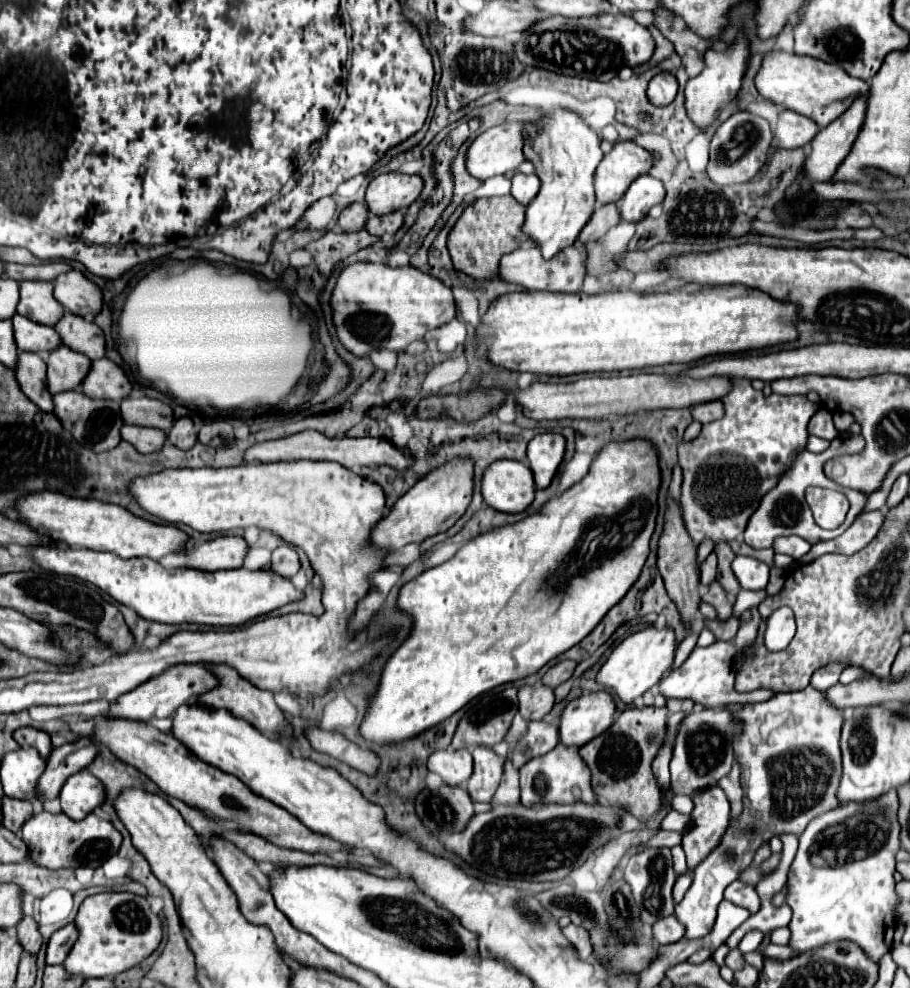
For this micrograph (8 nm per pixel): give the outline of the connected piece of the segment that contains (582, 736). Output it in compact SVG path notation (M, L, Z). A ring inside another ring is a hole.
M607 691L587 693L569 701L559 725L561 743L577 747L589 743L613 725L613 715L615 701Z

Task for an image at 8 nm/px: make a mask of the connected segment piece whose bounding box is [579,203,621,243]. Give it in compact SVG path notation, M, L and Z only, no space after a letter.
M607 203L595 209L595 213L591 215L591 219L587 221L587 225L581 229L579 233L579 241L581 243L591 243L597 241L601 235L605 235L613 225L617 225L621 221L619 209L615 203Z

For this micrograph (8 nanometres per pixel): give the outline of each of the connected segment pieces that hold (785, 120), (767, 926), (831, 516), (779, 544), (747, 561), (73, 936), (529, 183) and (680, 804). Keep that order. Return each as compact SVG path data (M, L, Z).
M781 111L775 127L775 135L779 137L779 145L783 149L805 147L817 135L817 131L819 127L813 119L793 111Z
M761 899L761 909L759 913L751 915L749 921L745 921L729 939L727 939L727 945L733 949L737 947L737 943L741 941L741 937L747 933L747 931L753 931L753 929L759 929L761 933L771 933L773 929L777 927L787 927L791 921L791 909L787 905L781 905L781 907L775 907L771 905L771 899Z
M820 488L807 490L805 499L813 511L813 517L823 529L837 529L849 511L849 501L843 493Z
M789 535L789 537L777 537L773 541L773 549L775 549L775 553L785 553L793 559L801 559L805 553L809 553L811 545L797 535Z
M737 555L731 567L743 589L749 589L749 591L765 589L767 581L769 581L769 567L765 563L757 561L753 557Z
M69 923L59 931L55 931L47 945L47 965L61 965L69 955L71 947L75 945L77 937L79 937L79 929L75 923Z
M515 173L513 175L513 189L511 189L511 195L521 203L521 205L529 205L533 201L533 197L539 193L539 177L537 175L521 175L521 173Z
M675 795L673 801L671 801L671 807L683 815L689 815L693 811L693 801L691 797L685 797L685 795Z

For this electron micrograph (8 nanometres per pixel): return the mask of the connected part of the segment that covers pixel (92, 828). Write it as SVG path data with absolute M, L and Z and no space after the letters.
M35 813L21 829L23 841L31 847L31 859L47 869L75 869L75 867L101 867L121 847L121 833L105 819L89 813L83 821L73 821L65 813Z

